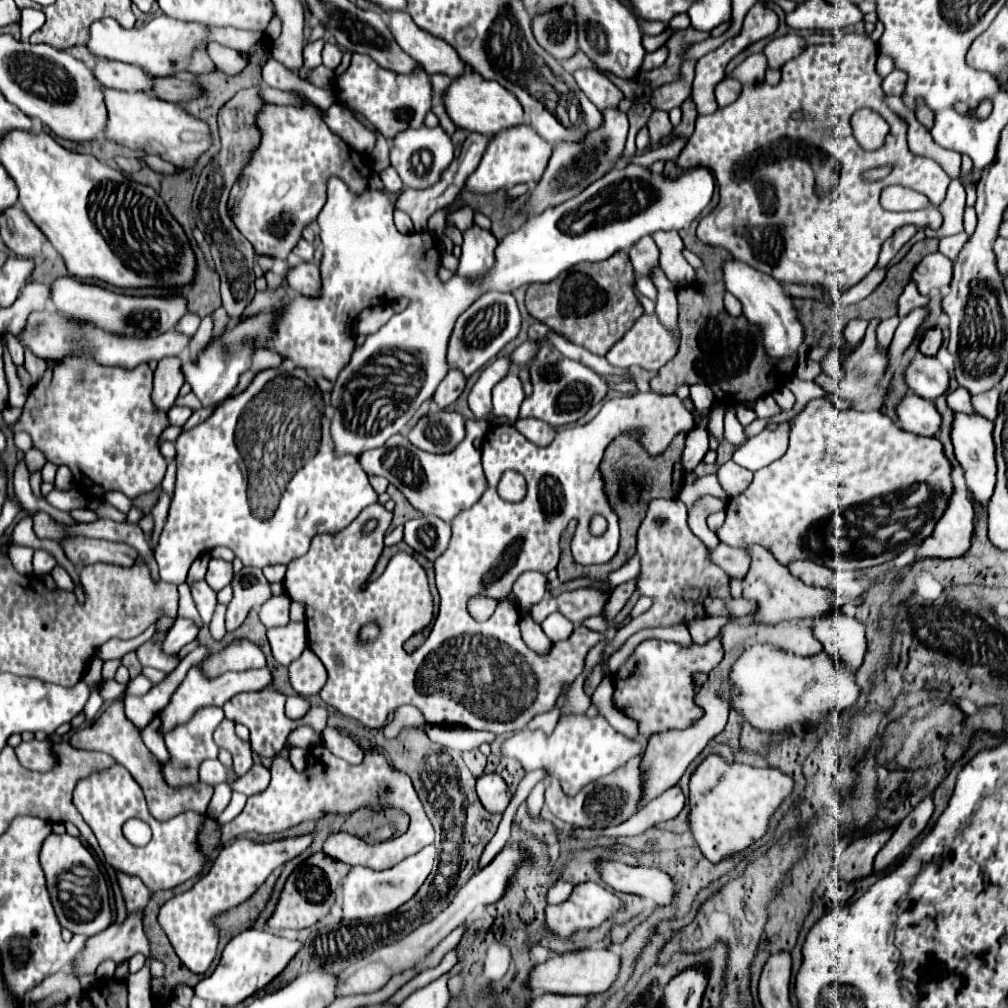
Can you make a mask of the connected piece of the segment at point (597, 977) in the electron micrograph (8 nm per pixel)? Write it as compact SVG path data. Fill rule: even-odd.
M575 949L563 955L553 955L545 963L539 963L531 969L527 977L527 987L531 991L545 991L557 995L589 995L589 993L603 993L611 987L617 977L619 955L607 949Z

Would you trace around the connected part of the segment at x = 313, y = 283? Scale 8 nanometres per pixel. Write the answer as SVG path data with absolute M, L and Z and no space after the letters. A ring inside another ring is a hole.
M299 263L291 267L285 275L287 285L301 295L317 295L319 291L319 267L313 263Z

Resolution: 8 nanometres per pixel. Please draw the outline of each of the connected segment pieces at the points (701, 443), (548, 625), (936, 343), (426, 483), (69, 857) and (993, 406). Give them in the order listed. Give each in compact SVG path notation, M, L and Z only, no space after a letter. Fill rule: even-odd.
M693 429L687 433L687 445L683 451L683 467L693 469L701 463L703 455L707 453L709 443L707 443L707 431L705 429Z
M551 613L543 623L541 623L543 633L551 639L551 641L561 641L567 639L569 633L573 633L573 623L569 623L569 619L565 619L563 615Z
M937 327L927 329L927 331L923 333L921 343L919 343L919 351L921 351L923 355L935 355L935 353L937 353L937 349L941 347L941 343L943 343L941 329L937 329Z
M466 419L465 439L451 453L443 455L421 451L411 445L407 437L393 435L389 441L385 441L385 445L359 455L359 463L367 475L379 475L393 483L415 509L429 515L437 515L439 519L449 523L463 509L475 505L487 489L481 450L473 447L473 441L477 437L483 437L488 431L489 423L484 420Z
M67 833L47 835L39 851L39 861L45 871L47 891L51 895L51 903L61 927L69 929L71 933L95 935L111 925L107 883L93 855L85 849L85 845L77 837L71 837Z
M993 387L985 393L973 395L971 405L979 415L985 415L991 421L993 417L997 417L997 399L999 399L999 387Z

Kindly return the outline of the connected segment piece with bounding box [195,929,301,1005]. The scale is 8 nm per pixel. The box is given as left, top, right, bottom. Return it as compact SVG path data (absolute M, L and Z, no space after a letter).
M247 929L227 943L227 947L221 953L219 965L209 977L197 983L195 995L217 1005L237 1005L245 997L253 995L255 991L263 989L267 983L271 983L287 967L289 959L293 959L299 947L301 947L299 941L289 941L265 931Z

